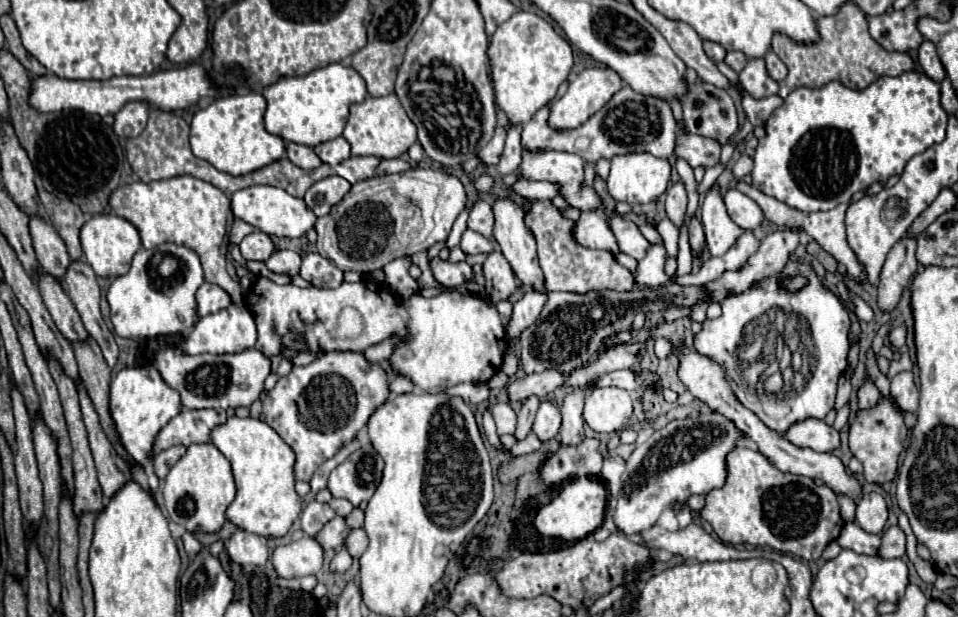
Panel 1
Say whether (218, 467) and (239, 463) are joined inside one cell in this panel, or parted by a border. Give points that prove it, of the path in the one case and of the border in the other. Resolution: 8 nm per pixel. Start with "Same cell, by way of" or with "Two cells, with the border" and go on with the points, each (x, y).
Two cells, with the border (209, 442), (213, 443), (218, 448), (218, 451), (230, 462), (230, 469), (234, 476), (236, 496), (226, 511), (227, 520)

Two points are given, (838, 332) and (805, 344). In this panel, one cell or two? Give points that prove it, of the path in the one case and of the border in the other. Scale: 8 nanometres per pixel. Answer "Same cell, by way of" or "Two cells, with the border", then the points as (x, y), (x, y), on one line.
Same cell, by way of (822, 350)

